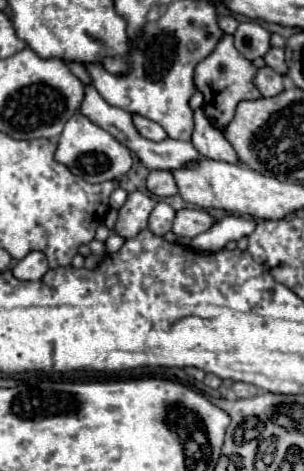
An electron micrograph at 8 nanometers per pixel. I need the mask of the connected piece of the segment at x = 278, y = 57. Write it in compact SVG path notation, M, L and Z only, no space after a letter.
M272 46L272 48L264 54L264 62L266 62L266 66L270 64L270 68L276 70L278 74L286 76L288 66L286 66L286 62L284 62L284 50L282 50L282 48L274 48L274 46Z

